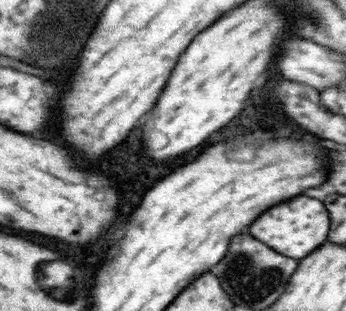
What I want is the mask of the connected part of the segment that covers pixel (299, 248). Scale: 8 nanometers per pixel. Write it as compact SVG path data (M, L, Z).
M296 196L264 212L248 230L254 238L268 244L276 252L300 260L326 242L328 230L330 230L330 218L328 218L328 210L320 200L308 198L308 196Z

